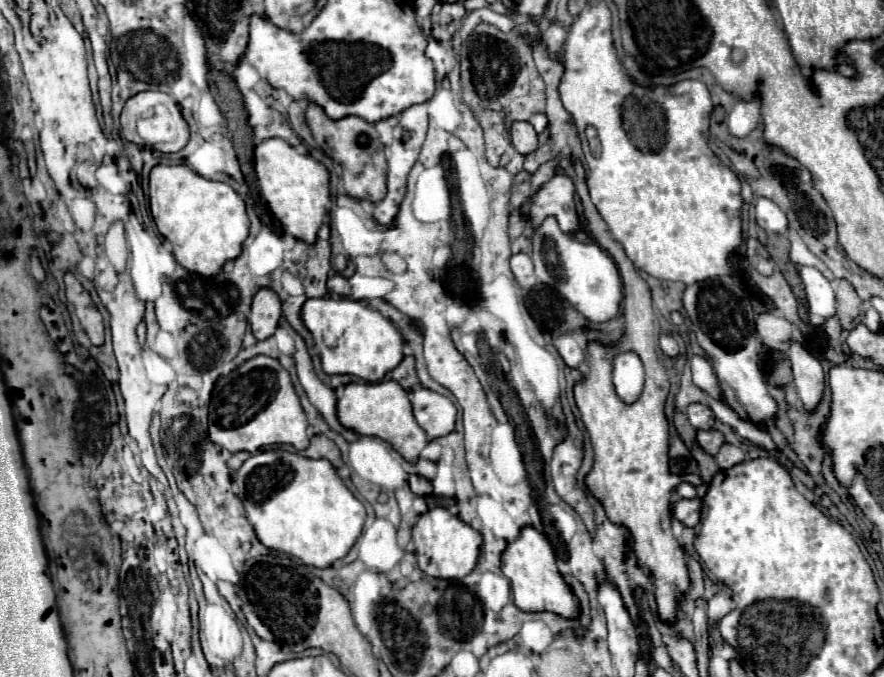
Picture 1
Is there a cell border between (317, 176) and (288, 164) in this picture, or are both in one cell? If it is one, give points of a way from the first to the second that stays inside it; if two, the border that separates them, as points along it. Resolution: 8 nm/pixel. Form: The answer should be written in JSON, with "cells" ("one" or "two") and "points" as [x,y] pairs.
{"cells":"one","points":[[302,173]]}

